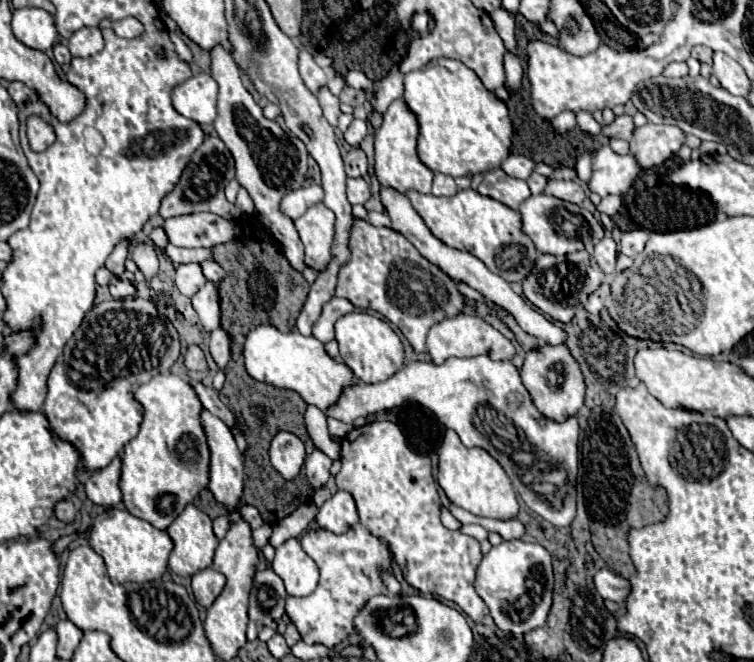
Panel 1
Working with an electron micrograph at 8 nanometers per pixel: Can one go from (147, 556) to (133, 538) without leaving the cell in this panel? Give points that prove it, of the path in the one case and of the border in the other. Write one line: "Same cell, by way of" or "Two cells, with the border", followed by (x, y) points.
Same cell, by way of (148, 545)

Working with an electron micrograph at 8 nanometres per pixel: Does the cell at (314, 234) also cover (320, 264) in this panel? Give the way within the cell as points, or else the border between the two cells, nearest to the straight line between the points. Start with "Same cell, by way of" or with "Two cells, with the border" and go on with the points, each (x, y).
Same cell, by way of (321, 249)

